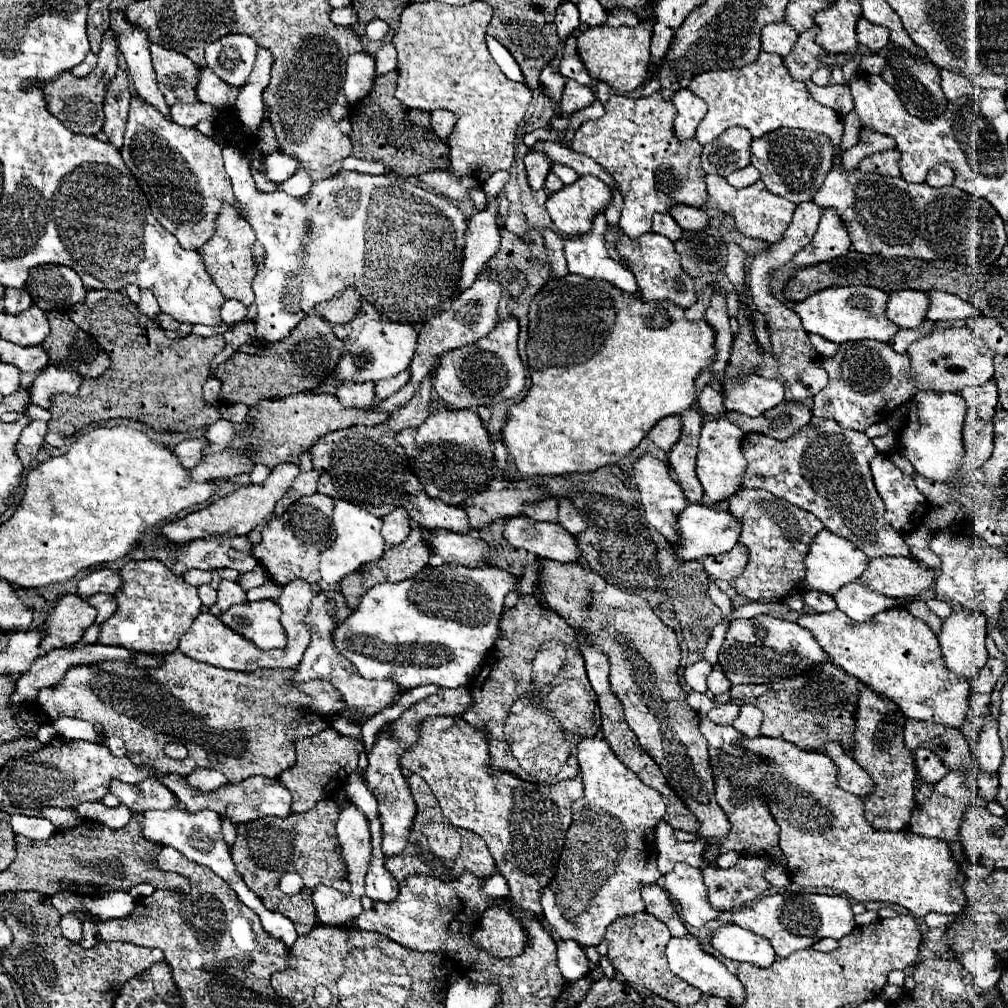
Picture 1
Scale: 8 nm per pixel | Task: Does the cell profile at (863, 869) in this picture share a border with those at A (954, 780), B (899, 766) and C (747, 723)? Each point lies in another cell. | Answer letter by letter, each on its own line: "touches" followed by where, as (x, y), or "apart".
A: touches (928, 837)
B: touches (875, 828)
C: touches (752, 737)

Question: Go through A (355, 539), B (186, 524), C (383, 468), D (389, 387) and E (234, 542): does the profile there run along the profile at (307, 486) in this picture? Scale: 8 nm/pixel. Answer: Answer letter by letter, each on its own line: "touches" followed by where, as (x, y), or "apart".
A: apart
B: touches (286, 491)
C: touches (318, 479)
D: apart
E: apart

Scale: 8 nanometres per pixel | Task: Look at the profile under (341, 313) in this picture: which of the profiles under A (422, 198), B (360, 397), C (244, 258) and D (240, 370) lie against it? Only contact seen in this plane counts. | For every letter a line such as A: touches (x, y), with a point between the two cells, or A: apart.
A: touches (338, 293)
B: apart
C: apart
D: touches (322, 318)

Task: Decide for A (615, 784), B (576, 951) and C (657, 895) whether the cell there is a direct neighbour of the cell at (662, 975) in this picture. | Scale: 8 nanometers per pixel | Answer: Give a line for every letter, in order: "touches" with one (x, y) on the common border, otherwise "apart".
A: touches (621, 916)
B: apart
C: touches (661, 921)

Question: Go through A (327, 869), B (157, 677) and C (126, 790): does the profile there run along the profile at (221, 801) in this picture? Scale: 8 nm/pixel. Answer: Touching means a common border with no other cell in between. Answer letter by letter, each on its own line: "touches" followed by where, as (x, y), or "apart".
A: touches (264, 817)
B: touches (253, 775)
C: touches (168, 788)

